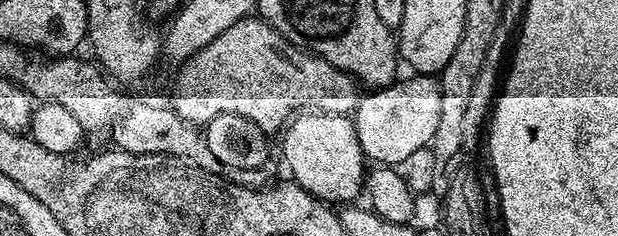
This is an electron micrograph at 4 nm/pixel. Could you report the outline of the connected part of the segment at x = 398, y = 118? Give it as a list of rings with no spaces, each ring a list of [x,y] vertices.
[[[413,74],[410,80],[398,79],[387,88],[362,95],[355,113],[357,137],[370,161],[381,166],[396,166],[415,150],[428,148],[439,126],[441,86],[432,75]]]

